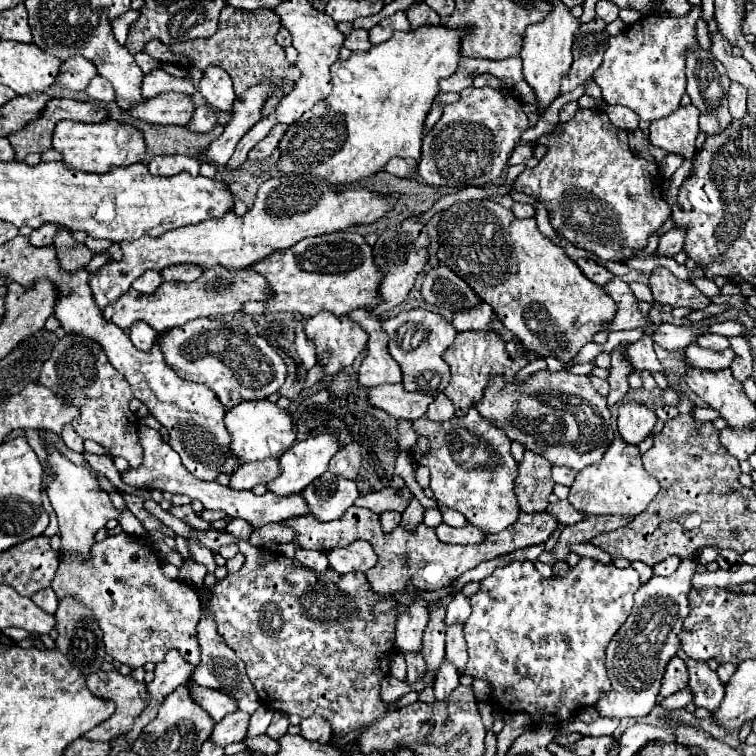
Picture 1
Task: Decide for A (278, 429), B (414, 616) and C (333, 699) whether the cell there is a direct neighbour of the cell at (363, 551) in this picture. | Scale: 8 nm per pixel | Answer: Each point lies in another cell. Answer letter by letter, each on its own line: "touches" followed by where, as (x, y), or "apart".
A: apart
B: apart
C: touches (345, 573)

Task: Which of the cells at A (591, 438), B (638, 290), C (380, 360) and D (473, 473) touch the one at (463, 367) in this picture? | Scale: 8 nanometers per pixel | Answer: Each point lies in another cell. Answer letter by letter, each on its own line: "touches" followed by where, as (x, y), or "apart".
A: touches (488, 385)
B: apart
C: apart
D: touches (466, 412)

